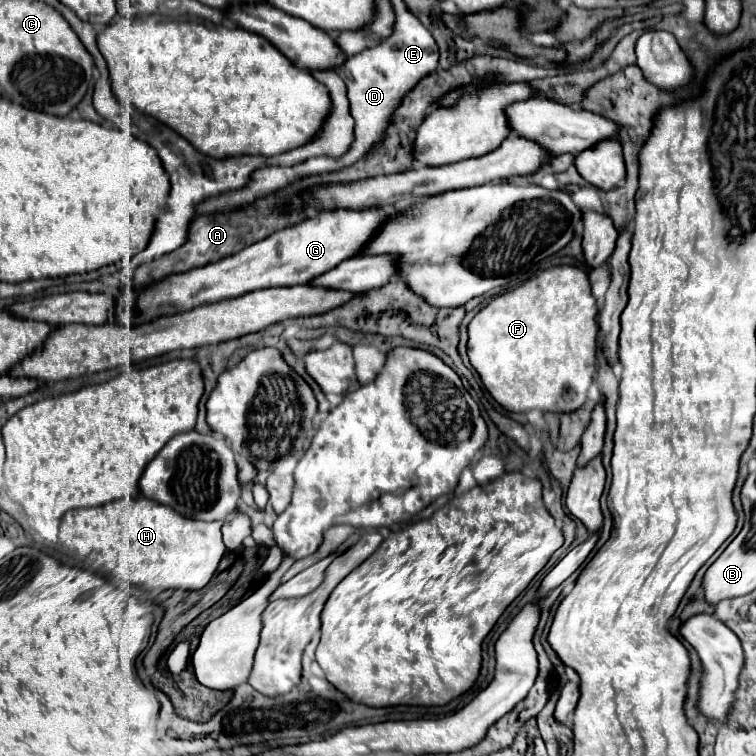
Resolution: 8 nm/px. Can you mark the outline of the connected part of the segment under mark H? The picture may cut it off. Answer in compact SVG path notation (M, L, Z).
M125 498L97 508L69 510L61 518L59 538L65 548L93 558L101 568L113 572L129 586L199 590L211 580L225 554L221 526L221 520L201 522L185 518L173 512L173 508L147 498Z

